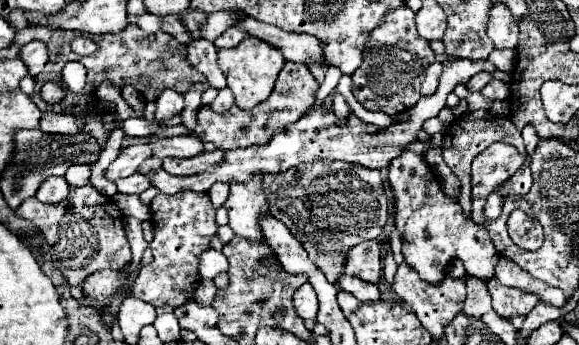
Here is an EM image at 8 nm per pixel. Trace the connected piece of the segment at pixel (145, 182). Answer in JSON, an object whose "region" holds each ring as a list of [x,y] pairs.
{"region":[[[134,172],[126,178],[120,178],[116,182],[116,186],[118,186],[118,192],[124,192],[124,194],[142,194],[146,188],[152,186],[152,182],[150,182],[150,178],[146,178],[146,174]]]}

